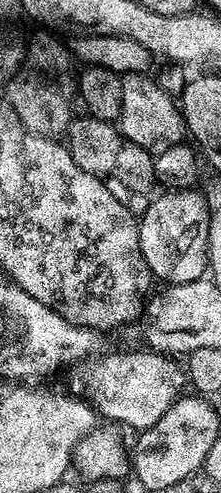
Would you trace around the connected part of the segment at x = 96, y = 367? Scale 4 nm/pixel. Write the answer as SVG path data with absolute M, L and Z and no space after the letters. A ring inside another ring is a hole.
M156 351L144 352L106 352L76 370L76 392L104 420L105 417L109 420L106 422L116 423L118 426L130 425L133 431L150 429L152 425L159 423L159 419L163 419L163 411L167 411L167 407L171 407L182 396L184 389L181 388L186 388L187 385L182 366L178 362L176 365L172 356Z

